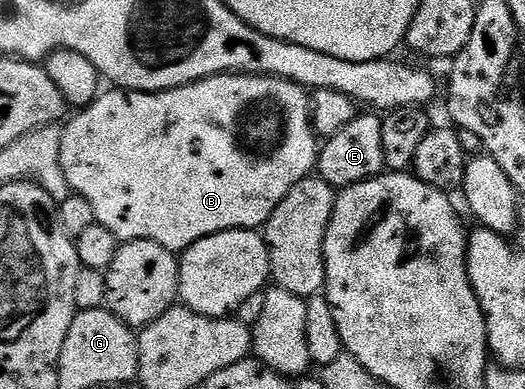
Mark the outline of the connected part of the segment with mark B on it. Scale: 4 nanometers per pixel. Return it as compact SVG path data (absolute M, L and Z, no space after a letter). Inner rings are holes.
M227 73L213 75L183 87L173 87L171 91L106 90L103 90L89 107L81 108L75 114L78 116L74 120L71 118L62 127L60 165L64 169L64 177L68 177L71 192L84 197L84 201L88 201L88 205L92 205L94 222L104 225L104 229L108 229L108 233L115 235L122 243L143 239L152 241L169 251L181 253L192 245L196 245L196 241L200 241L204 237L212 237L216 233L265 228L276 205L280 205L280 201L284 201L284 197L288 197L288 193L292 193L292 189L297 183L311 178L312 172L318 166L320 140L314 131L314 122L310 116L311 96L308 94L307 88L296 85L287 79L277 79L274 75Z

